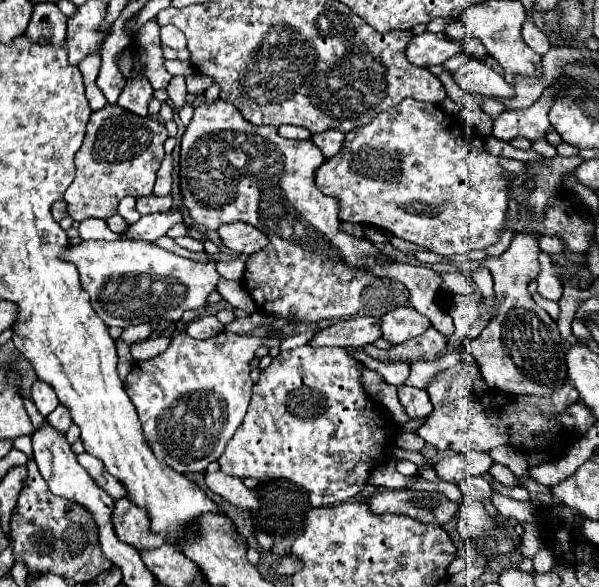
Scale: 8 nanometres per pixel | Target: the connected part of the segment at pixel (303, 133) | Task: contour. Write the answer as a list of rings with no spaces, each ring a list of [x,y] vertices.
[[[279,126],[279,132],[285,136],[285,138],[297,138],[297,140],[307,140],[311,138],[311,132],[301,128],[301,126]]]

